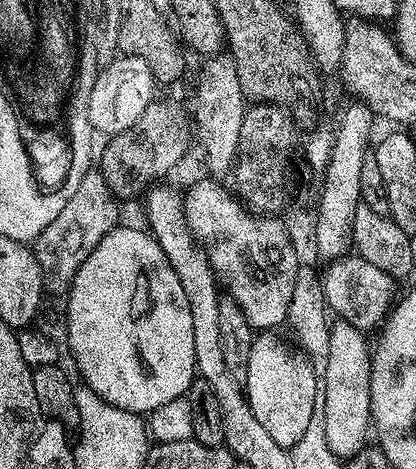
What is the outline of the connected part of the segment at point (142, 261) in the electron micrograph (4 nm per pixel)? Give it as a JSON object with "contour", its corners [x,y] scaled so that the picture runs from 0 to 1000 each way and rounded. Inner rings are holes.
{"contour":[[[286,480],[272,493],[262,493],[250,514],[240,514],[240,522],[231,522],[231,531],[212,539],[202,565],[192,565],[159,642],[159,723],[168,729],[168,757],[178,763],[190,795],[197,797],[195,814],[216,825],[221,838],[260,855],[260,864],[279,864],[279,872],[325,881],[358,881],[385,872],[385,864],[404,864],[404,855],[440,849],[457,832],[457,814],[471,804],[466,778],[471,744],[462,736],[462,665],[452,661],[452,633],[442,633],[442,608],[433,608],[433,591],[423,591],[423,574],[413,574],[404,548],[394,548],[394,531],[385,531],[385,522],[358,490],[329,493],[322,484]]]}

